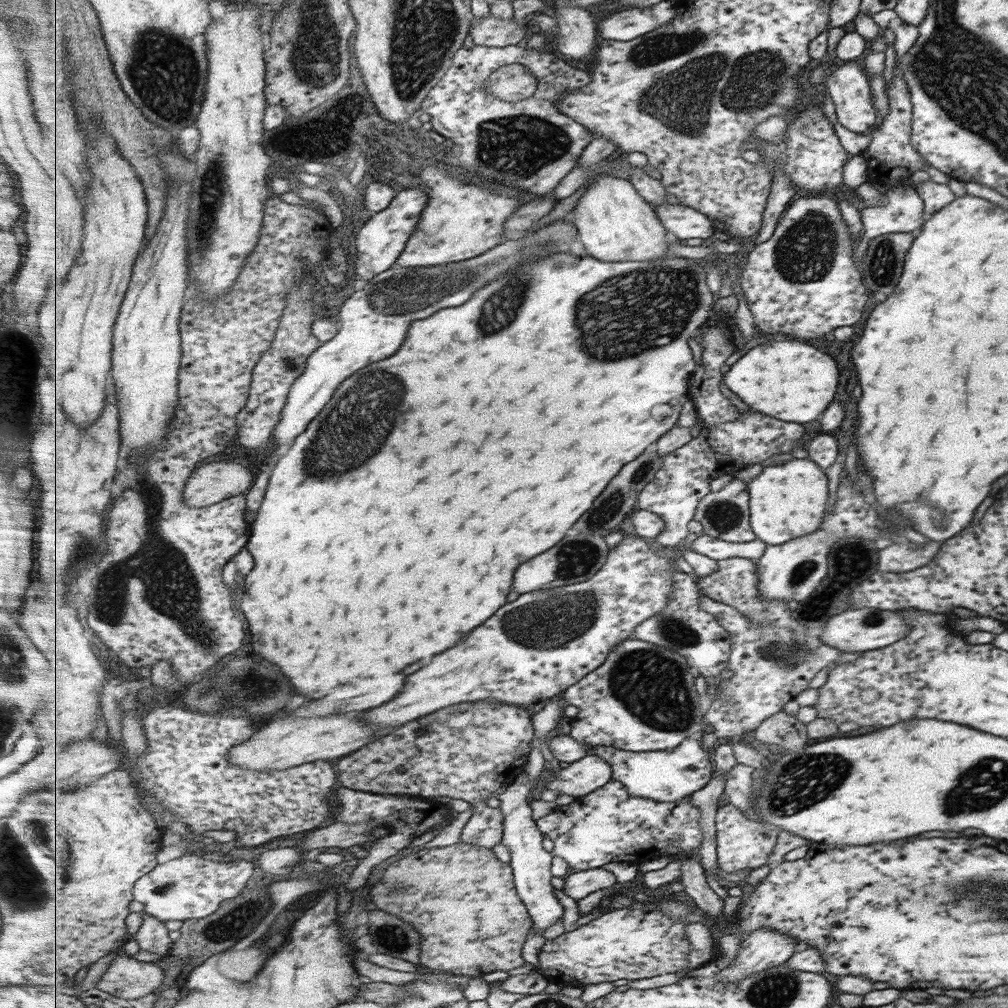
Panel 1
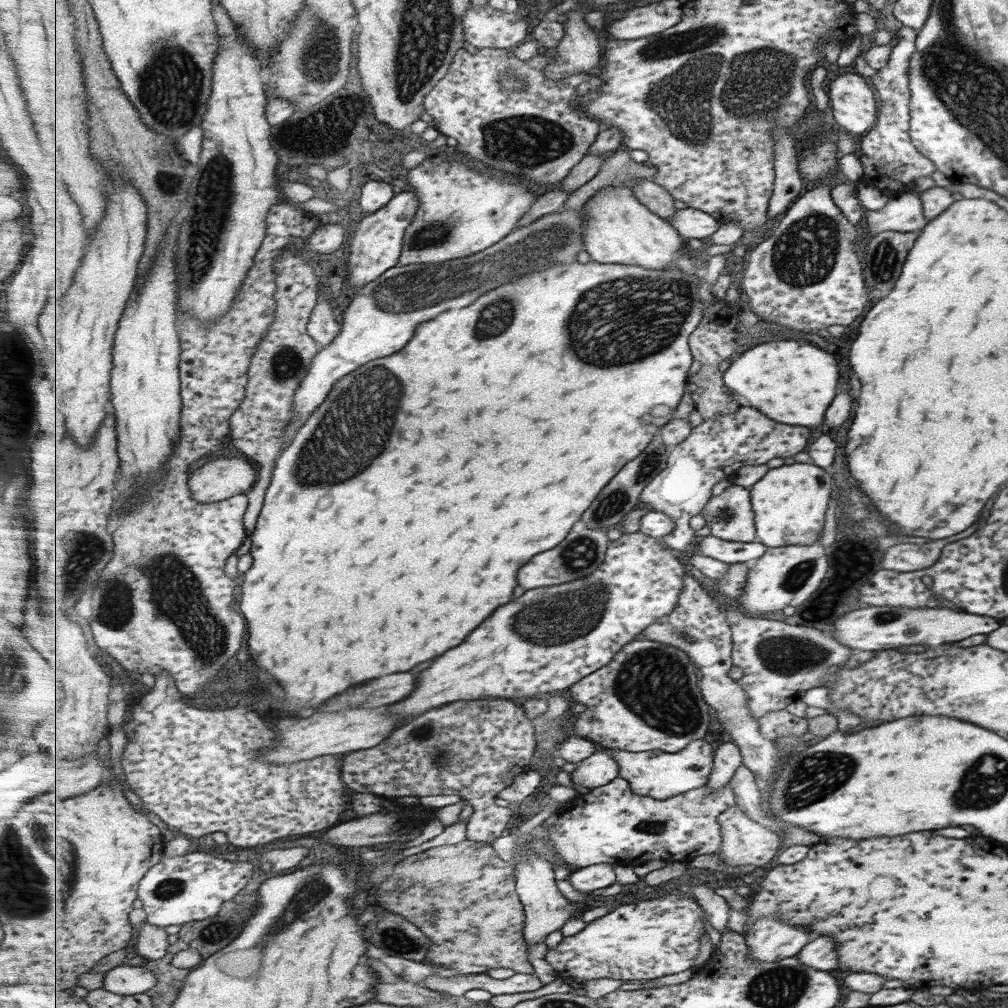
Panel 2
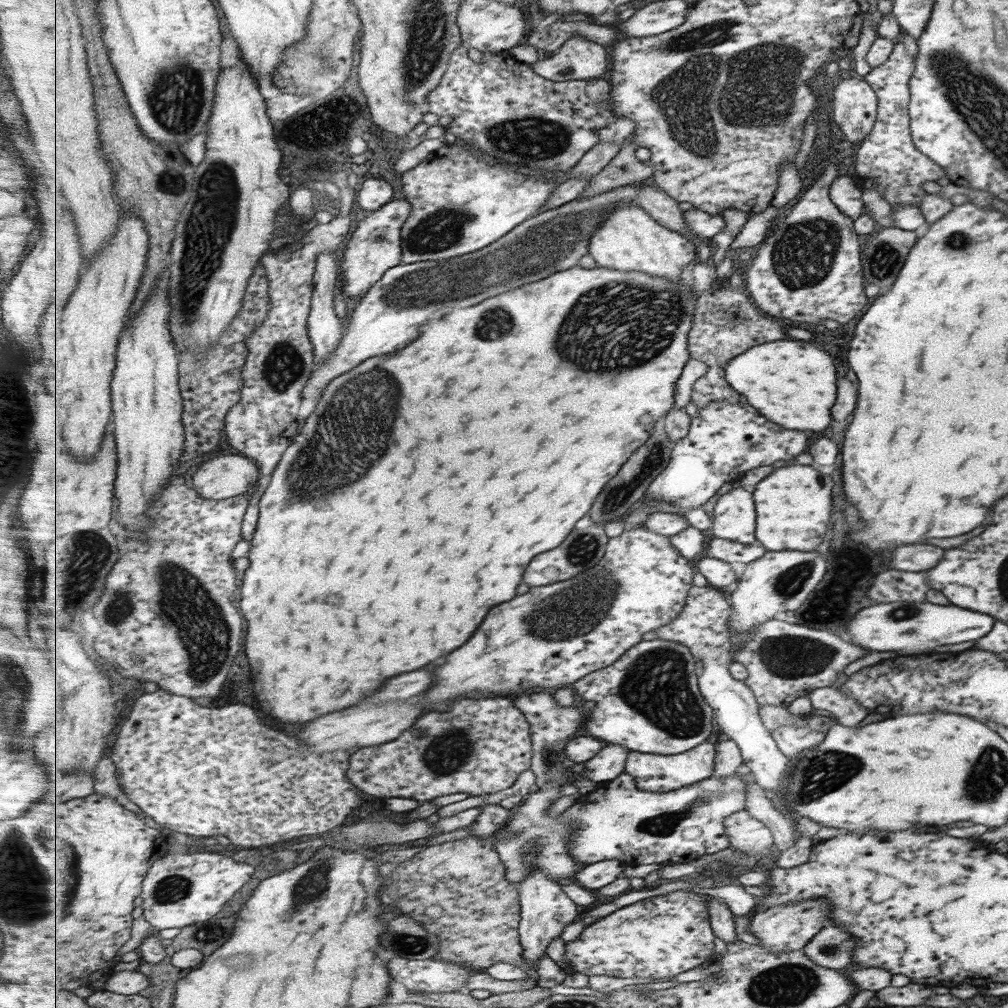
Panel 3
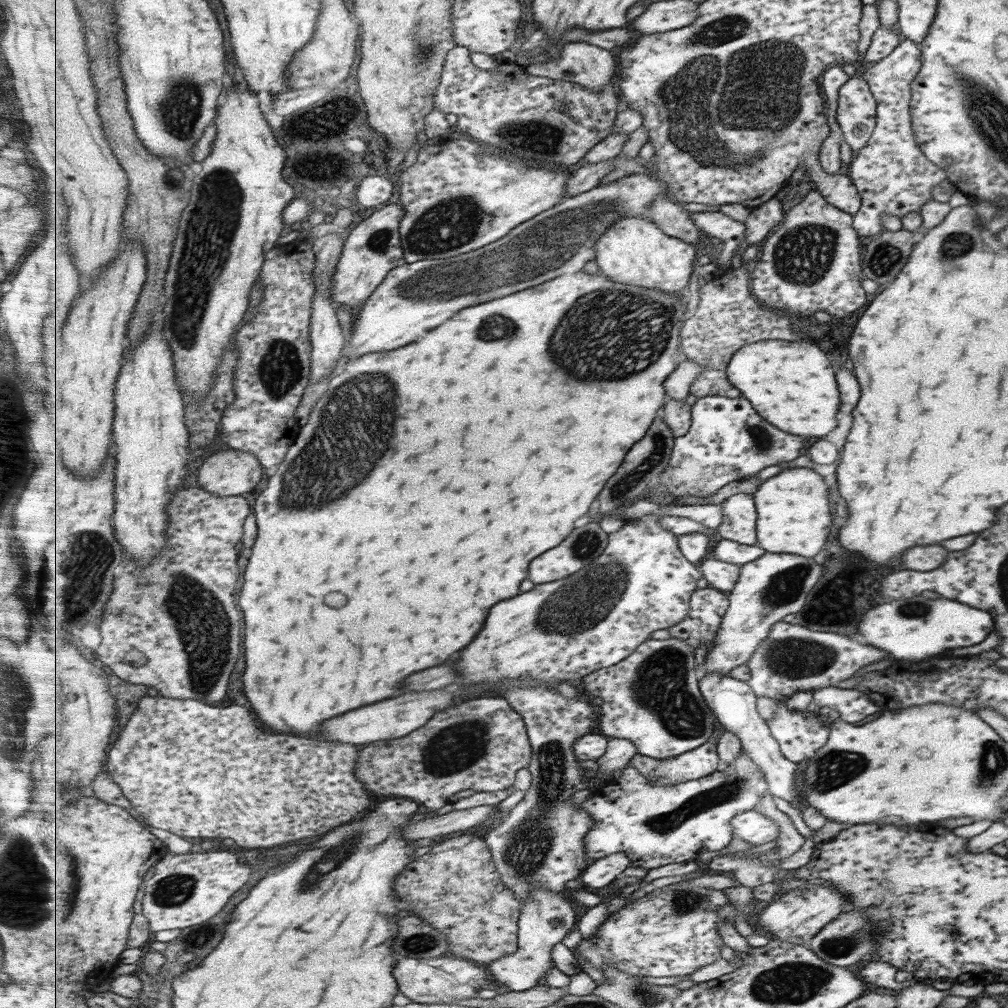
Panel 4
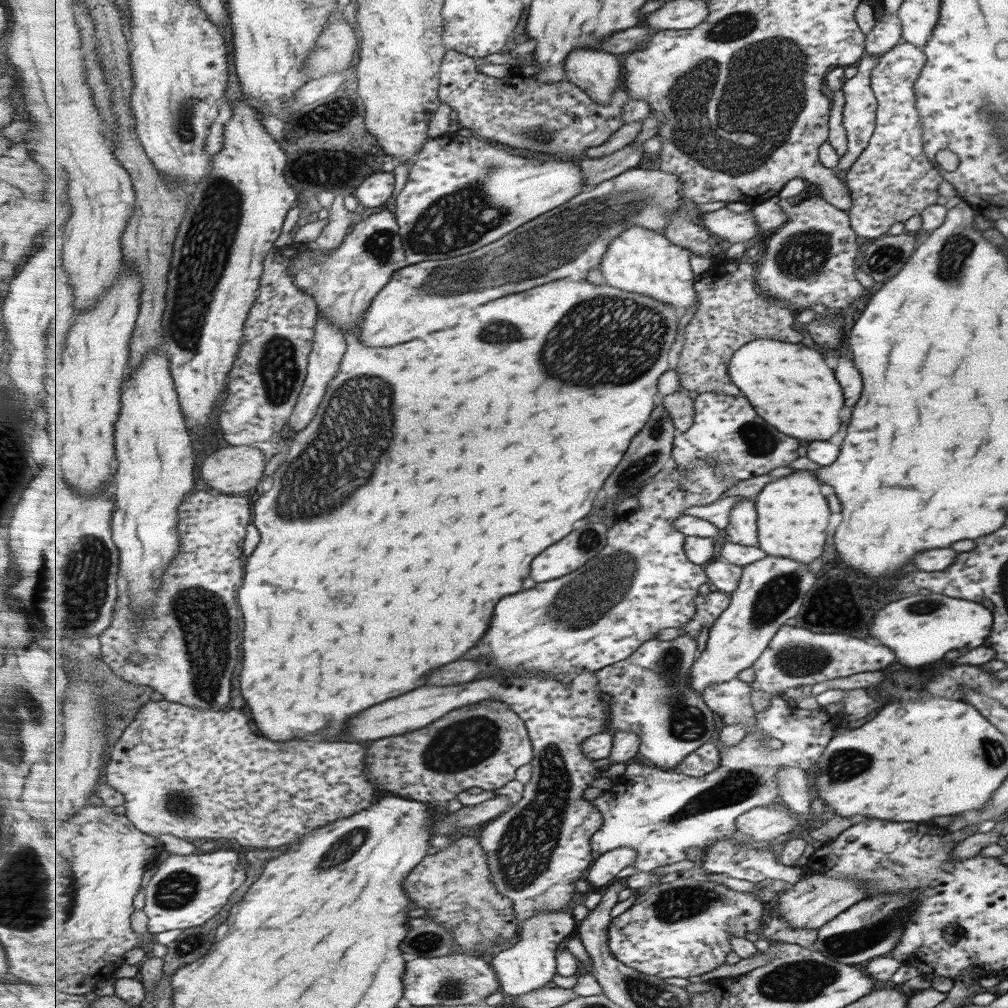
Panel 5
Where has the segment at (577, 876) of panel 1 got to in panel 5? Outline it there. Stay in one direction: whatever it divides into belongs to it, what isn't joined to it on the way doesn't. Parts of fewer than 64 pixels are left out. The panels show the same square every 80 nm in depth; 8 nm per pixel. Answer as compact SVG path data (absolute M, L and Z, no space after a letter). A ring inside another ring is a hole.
M622 847L611 853L597 856L594 864L587 870L587 876L584 879L595 887L607 887L614 882L622 868L634 865L638 856L637 851L629 847Z

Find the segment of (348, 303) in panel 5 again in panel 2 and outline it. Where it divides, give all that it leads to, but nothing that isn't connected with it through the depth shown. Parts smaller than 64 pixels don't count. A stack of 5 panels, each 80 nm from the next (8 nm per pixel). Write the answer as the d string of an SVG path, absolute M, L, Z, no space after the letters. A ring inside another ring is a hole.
M403 191L397 193L385 208L370 213L362 219L360 228L355 231L351 242L350 256L346 264L348 283L351 287L364 287L400 265L404 239L407 237L408 228L412 225L419 209L420 200L417 193Z

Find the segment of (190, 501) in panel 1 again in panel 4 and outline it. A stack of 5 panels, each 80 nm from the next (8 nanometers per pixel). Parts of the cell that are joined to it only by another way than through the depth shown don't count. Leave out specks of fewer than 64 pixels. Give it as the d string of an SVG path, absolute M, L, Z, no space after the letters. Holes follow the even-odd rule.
M227 449L211 455L198 468L198 486L210 496L250 495L269 472L256 454Z

